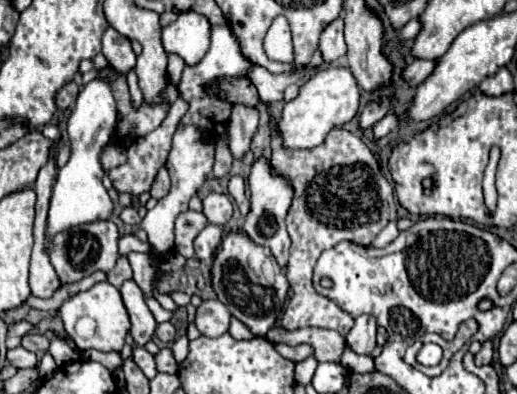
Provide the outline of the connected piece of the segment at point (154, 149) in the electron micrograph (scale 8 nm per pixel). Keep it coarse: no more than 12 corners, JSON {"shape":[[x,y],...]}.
{"shape":[[175,100],[165,122],[127,148],[107,174],[117,192],[149,192],[189,106]]}

